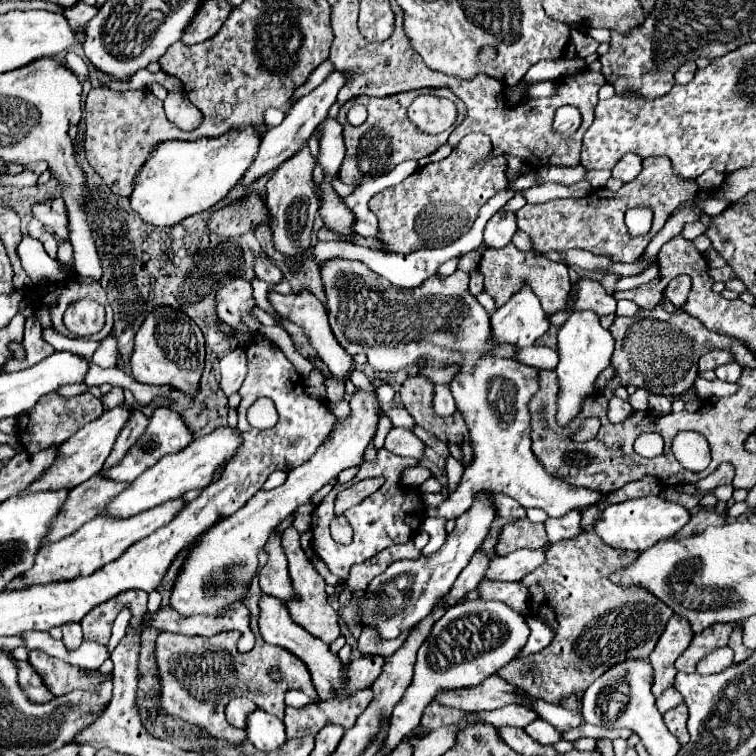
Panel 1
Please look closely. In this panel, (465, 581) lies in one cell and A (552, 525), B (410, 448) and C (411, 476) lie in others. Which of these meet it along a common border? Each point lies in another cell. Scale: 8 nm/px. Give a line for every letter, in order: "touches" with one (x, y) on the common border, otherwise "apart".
A: apart
B: apart
C: apart

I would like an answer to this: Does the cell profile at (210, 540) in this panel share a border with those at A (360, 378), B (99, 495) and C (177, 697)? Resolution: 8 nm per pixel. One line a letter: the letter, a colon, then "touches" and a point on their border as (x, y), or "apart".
A: touches (366, 390)
B: apart
C: touches (249, 588)

